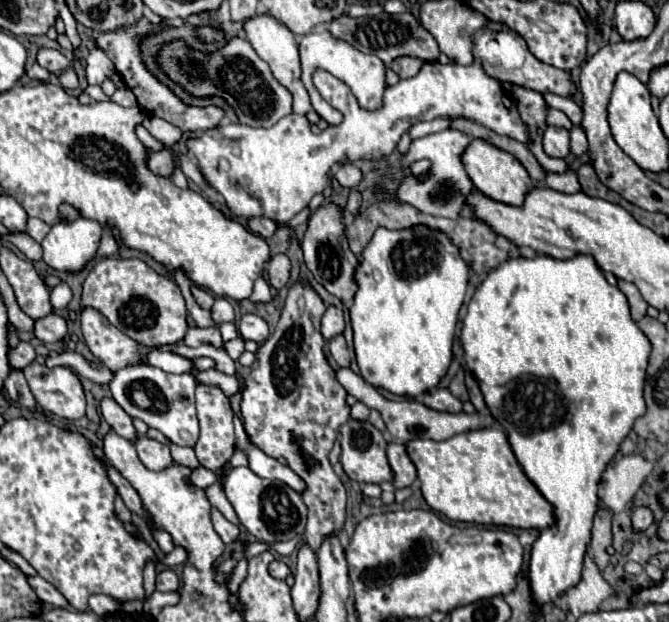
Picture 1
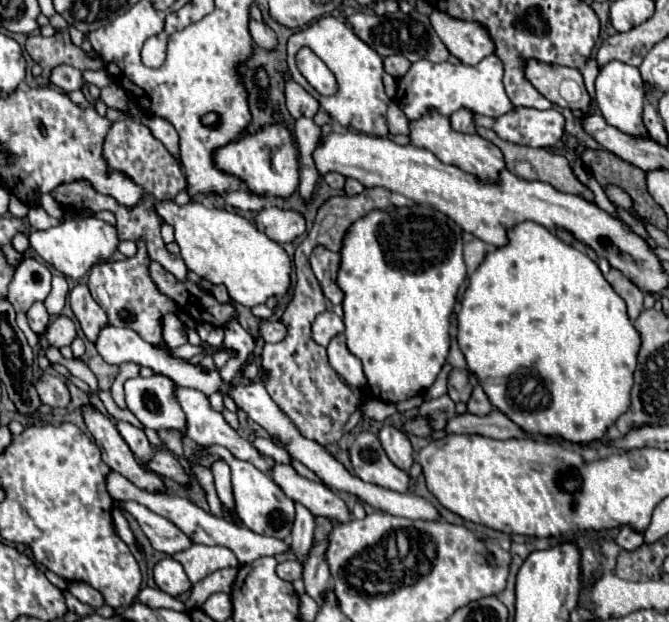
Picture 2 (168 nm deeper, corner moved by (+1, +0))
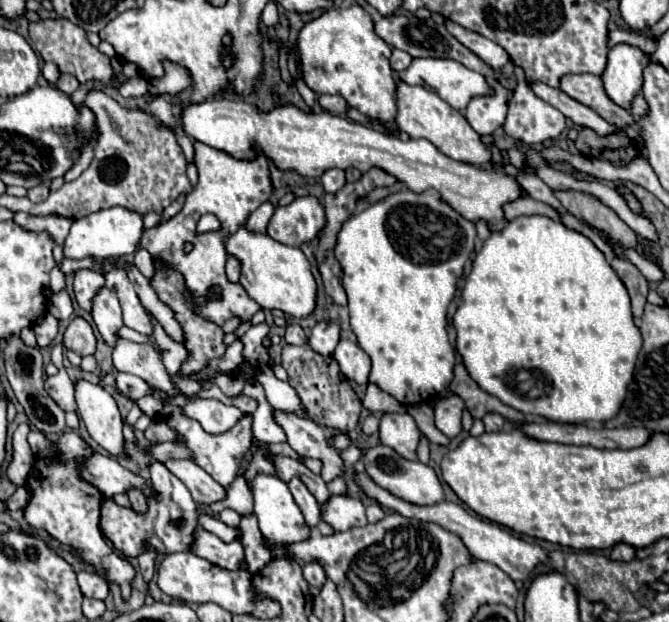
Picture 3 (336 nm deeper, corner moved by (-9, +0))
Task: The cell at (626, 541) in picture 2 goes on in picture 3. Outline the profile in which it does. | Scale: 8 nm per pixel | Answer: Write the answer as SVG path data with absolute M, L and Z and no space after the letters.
M626 542L616 544L614 550L612 550L612 554L610 554L612 560L626 560L626 562L634 560L634 556L636 556L636 548L630 546L630 544L626 544Z

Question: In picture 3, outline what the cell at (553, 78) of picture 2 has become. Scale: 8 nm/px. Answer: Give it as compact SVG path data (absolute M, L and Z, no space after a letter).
M564 74L560 78L560 90L564 90L570 98L578 100L584 106L596 110L606 122L616 126L634 124L634 118L628 110L616 106L604 92L602 80L596 74Z

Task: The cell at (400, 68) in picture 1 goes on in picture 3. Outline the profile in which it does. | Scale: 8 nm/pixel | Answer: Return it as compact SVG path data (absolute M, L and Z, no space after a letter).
M392 50L392 58L390 58L392 70L402 72L402 70L406 70L410 66L410 62L412 62L412 56L408 52L404 52L404 50Z

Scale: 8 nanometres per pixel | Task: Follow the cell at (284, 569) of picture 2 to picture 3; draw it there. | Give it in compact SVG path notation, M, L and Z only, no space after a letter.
M312 562L312 564L304 564L302 566L302 574L304 574L304 580L308 582L308 584L312 584L312 586L322 586L324 584L324 580L326 580L326 572L324 572L324 568L320 566L320 564L316 564L316 562Z

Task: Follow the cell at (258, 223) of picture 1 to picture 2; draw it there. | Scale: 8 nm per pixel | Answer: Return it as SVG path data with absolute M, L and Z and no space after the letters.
M266 206L256 216L256 226L268 238L276 240L278 244L292 242L300 234L306 232L306 220L296 210L280 210L274 206Z

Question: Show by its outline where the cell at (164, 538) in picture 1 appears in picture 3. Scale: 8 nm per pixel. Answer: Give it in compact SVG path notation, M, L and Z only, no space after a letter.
M202 528L194 530L188 552L192 552L216 566L222 566L226 570L236 570L244 562L244 548L240 542L224 544L224 542L220 542L220 538L216 538L214 534L208 534Z

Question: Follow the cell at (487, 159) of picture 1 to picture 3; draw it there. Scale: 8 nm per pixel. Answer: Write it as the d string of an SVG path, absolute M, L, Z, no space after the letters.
M398 82L396 94L398 94L396 124L410 138L430 140L440 152L444 152L448 158L456 162L466 162L472 166L488 166L492 162L492 146L486 144L476 130L472 130L462 112L448 106L436 92L426 90L422 86L408 86L404 82Z

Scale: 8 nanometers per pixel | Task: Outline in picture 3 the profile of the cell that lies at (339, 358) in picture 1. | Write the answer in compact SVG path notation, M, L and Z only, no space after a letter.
M340 340L340 344L334 350L334 358L348 380L354 380L358 384L368 384L370 356L358 344L350 340Z

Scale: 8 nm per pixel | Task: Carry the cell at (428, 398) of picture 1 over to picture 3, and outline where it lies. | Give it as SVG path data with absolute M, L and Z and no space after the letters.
M458 396L438 400L434 406L436 428L444 432L448 438L454 438L456 434L462 432L462 408L464 408L464 402Z

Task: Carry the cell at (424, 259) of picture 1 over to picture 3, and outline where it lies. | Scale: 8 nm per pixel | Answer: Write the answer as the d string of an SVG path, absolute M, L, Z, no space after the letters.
M404 190L404 192L398 192L398 194L392 194L380 202L376 202L374 206L370 206L368 210L364 212L358 212L354 214L344 226L342 230L338 232L338 242L336 242L336 258L344 270L344 276L342 276L342 284L344 284L344 290L348 294L348 308L350 308L350 324L352 324L352 332L356 334L358 338L358 344L360 348L372 358L372 372L370 372L370 382L374 382L378 388L382 388L384 392L392 394L400 404L404 406L412 406L412 404L422 404L422 402L430 402L432 398L436 398L438 394L442 394L454 374L452 374L452 368L454 368L454 348L450 344L450 338L448 338L448 308L452 304L452 298L456 294L456 282L458 278L464 274L464 266L466 262L470 260L472 252L474 252L474 240L476 240L476 226L472 222L468 222L466 218L462 218L456 210L452 210L446 202L442 202L440 198L436 198L436 194L428 192L428 194L414 194L410 190Z

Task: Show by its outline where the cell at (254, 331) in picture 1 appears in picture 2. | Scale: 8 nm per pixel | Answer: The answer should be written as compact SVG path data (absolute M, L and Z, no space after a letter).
M262 320L260 332L266 342L282 342L282 338L286 336L286 326L280 320Z

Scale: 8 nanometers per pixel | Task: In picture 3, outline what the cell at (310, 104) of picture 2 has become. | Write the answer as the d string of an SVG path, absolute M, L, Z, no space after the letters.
M320 94L318 96L318 104L322 106L322 110L330 112L330 114L344 114L348 110L348 104L344 102L344 98L340 96L330 96L330 94Z

